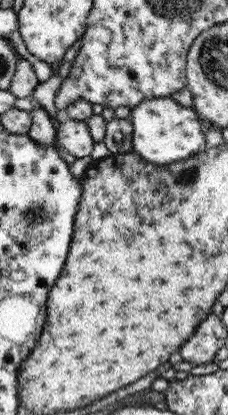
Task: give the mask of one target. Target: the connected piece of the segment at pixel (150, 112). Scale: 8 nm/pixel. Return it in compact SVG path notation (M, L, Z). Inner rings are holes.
M172 97L147 99L132 108L129 120L133 128L133 151L149 163L170 165L205 152L205 134L197 114L191 108L179 106Z

